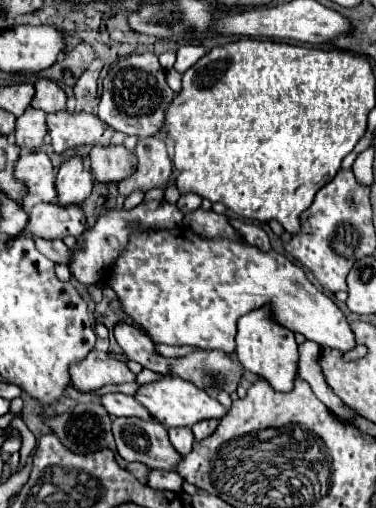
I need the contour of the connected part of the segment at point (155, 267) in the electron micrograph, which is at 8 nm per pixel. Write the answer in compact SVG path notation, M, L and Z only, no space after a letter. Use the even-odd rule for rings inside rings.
M191 227L173 229L135 229L129 235L127 247L121 251L117 261L107 273L107 285L115 291L123 311L139 325L153 343L165 345L189 345L195 349L221 349L235 353L235 333L241 315L259 307L269 307L271 319L291 329L293 333L305 335L305 339L319 343L321 347L333 347L339 351L351 351L355 347L353 331L339 311L339 307L313 285L305 271L291 263L277 251L261 251L245 241L229 241L223 237L199 237Z

